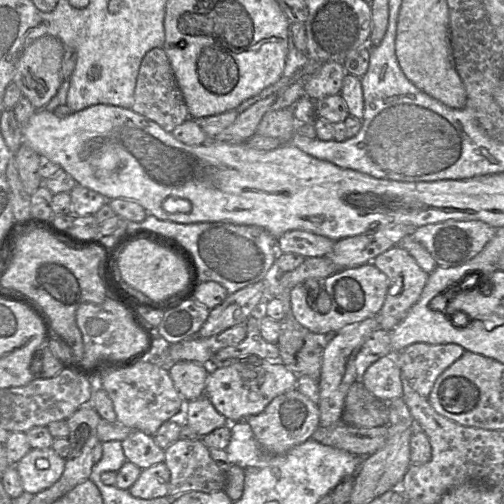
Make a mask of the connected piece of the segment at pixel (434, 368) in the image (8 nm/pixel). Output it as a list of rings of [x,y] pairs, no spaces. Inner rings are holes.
[[[417,342],[394,354],[402,372],[419,395],[428,398],[440,374],[464,354],[465,349],[455,343],[428,344]]]

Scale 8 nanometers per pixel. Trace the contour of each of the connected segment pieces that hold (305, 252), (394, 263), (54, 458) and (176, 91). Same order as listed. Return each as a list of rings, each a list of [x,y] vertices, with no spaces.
[[[291,230],[277,239],[278,253],[293,253],[305,258],[322,257],[331,253],[335,241],[303,230]]]
[[[401,246],[392,247],[377,256],[371,263],[384,273],[390,281],[388,294],[377,317],[379,322],[378,329],[392,331],[410,308],[419,300],[427,284],[429,274],[423,271],[410,253]]]
[[[51,448],[31,449],[16,465],[11,466],[15,466],[24,491],[35,495],[50,488],[60,479],[65,469],[65,460]]]
[[[153,48],[143,57],[136,80],[134,103],[131,109],[147,119],[155,121],[170,133],[190,117],[188,107],[163,48]]]

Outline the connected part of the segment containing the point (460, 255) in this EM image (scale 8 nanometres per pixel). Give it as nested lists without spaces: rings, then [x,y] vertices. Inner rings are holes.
[[[448,220],[416,228],[411,234],[435,260],[438,267],[449,268],[465,264],[475,257],[491,240],[496,228],[479,220]]]

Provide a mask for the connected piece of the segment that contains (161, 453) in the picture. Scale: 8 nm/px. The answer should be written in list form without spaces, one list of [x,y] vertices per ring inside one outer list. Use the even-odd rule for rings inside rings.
[[[132,431],[121,443],[126,460],[141,470],[165,460],[165,450],[156,444],[153,436],[142,431]]]

